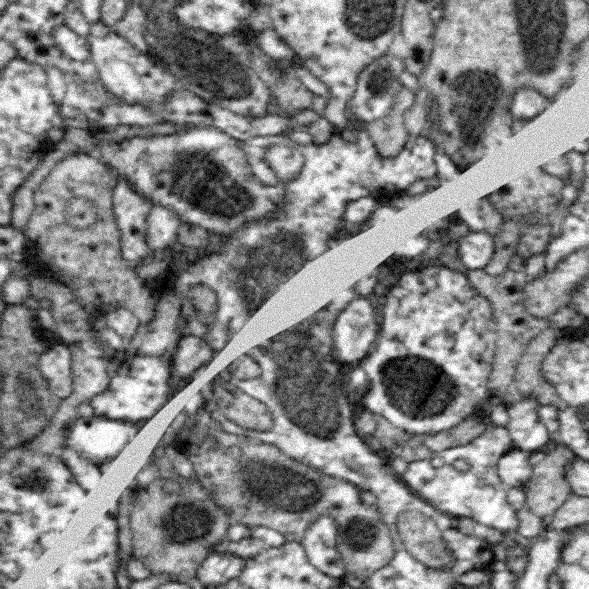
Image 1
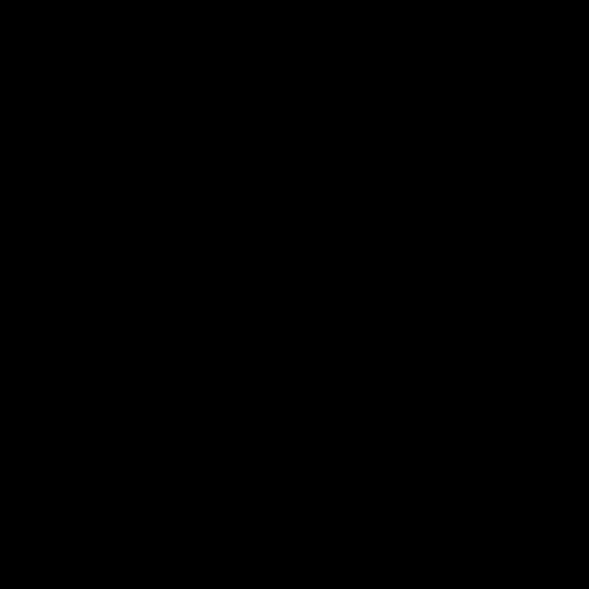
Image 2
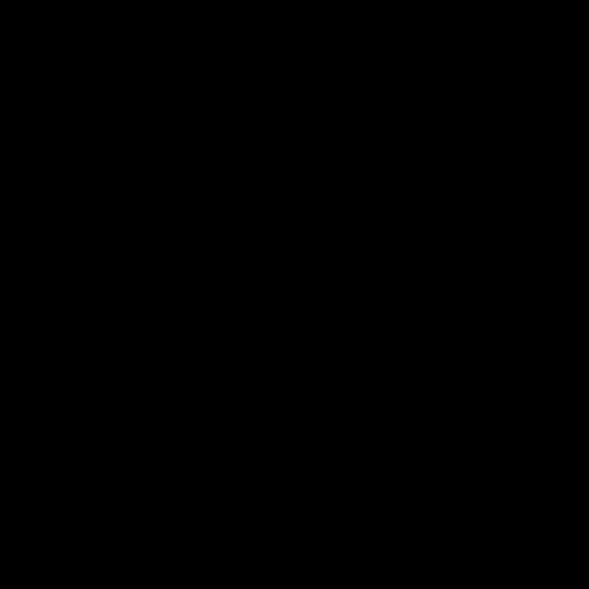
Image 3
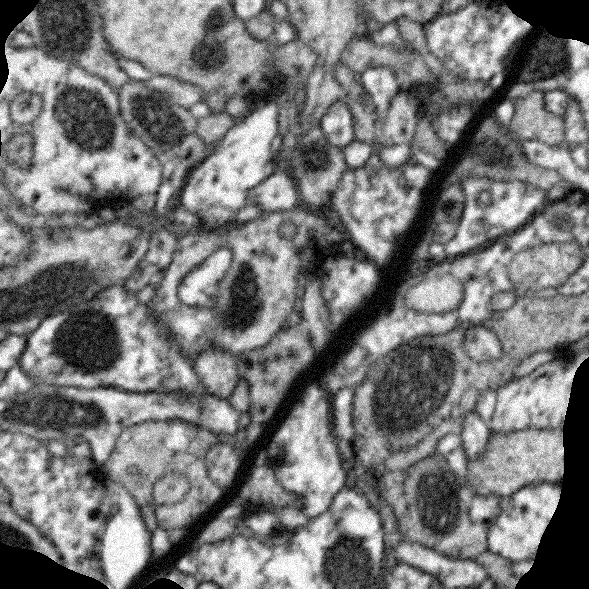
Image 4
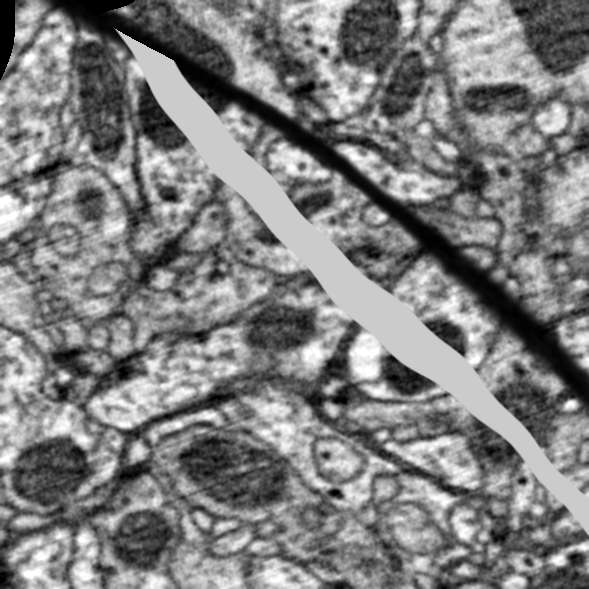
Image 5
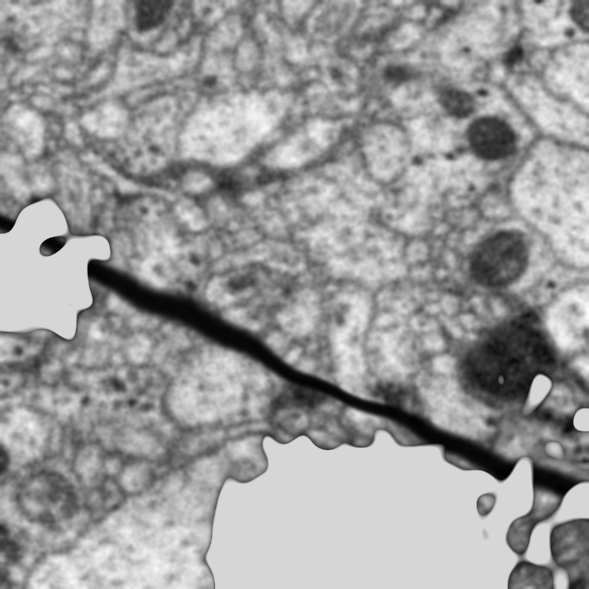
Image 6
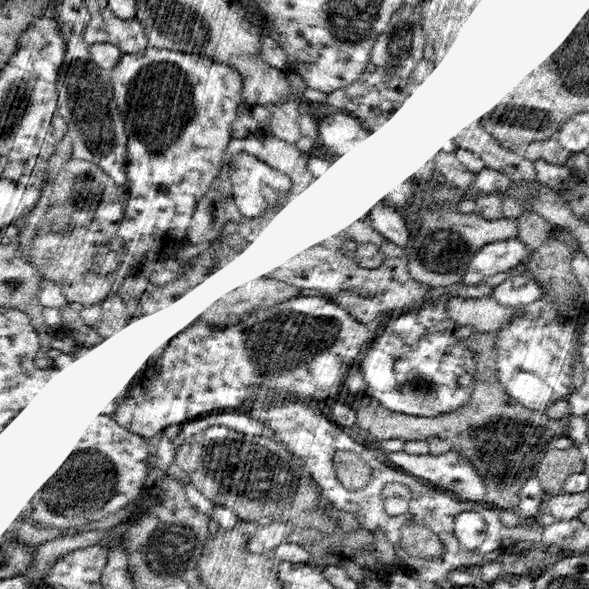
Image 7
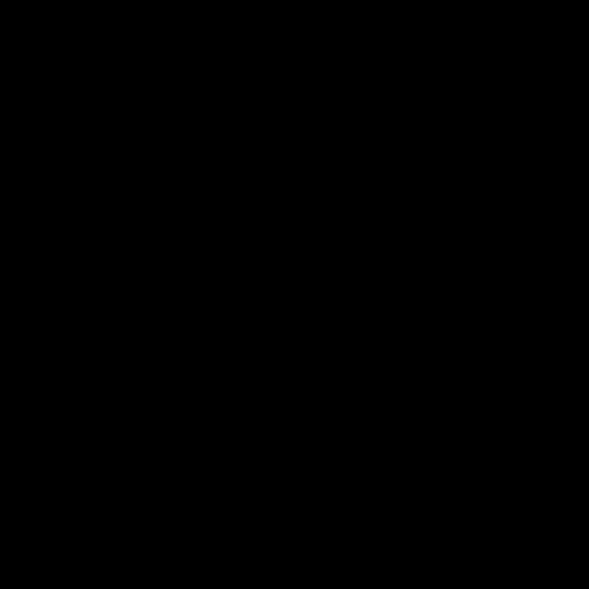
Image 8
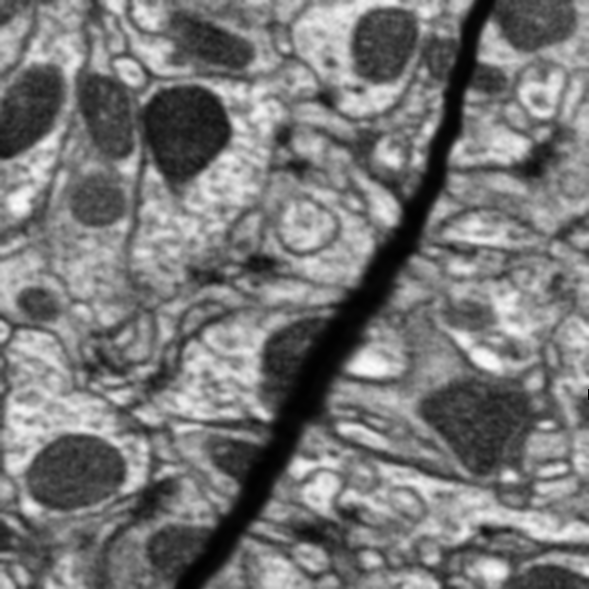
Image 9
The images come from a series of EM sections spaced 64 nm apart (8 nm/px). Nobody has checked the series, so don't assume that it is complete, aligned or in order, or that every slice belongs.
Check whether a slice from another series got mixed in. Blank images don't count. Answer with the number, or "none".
6

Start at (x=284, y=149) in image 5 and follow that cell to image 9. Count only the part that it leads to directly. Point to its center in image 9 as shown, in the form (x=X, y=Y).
(x=306, y=226)

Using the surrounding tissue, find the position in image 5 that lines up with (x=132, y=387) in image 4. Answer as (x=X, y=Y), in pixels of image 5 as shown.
(x=147, y=164)

